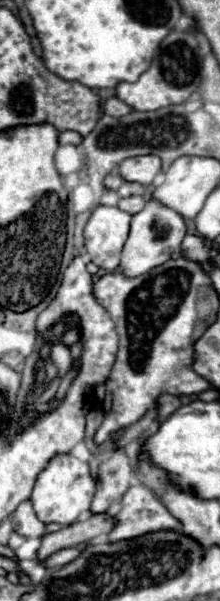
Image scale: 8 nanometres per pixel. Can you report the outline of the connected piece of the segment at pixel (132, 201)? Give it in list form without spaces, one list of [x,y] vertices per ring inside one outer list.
[[[134,195],[134,197],[126,197],[126,199],[120,199],[120,203],[118,203],[118,207],[122,209],[122,211],[126,211],[126,213],[138,213],[138,211],[142,211],[142,207],[146,205],[146,199],[144,197],[140,197],[140,195]]]

